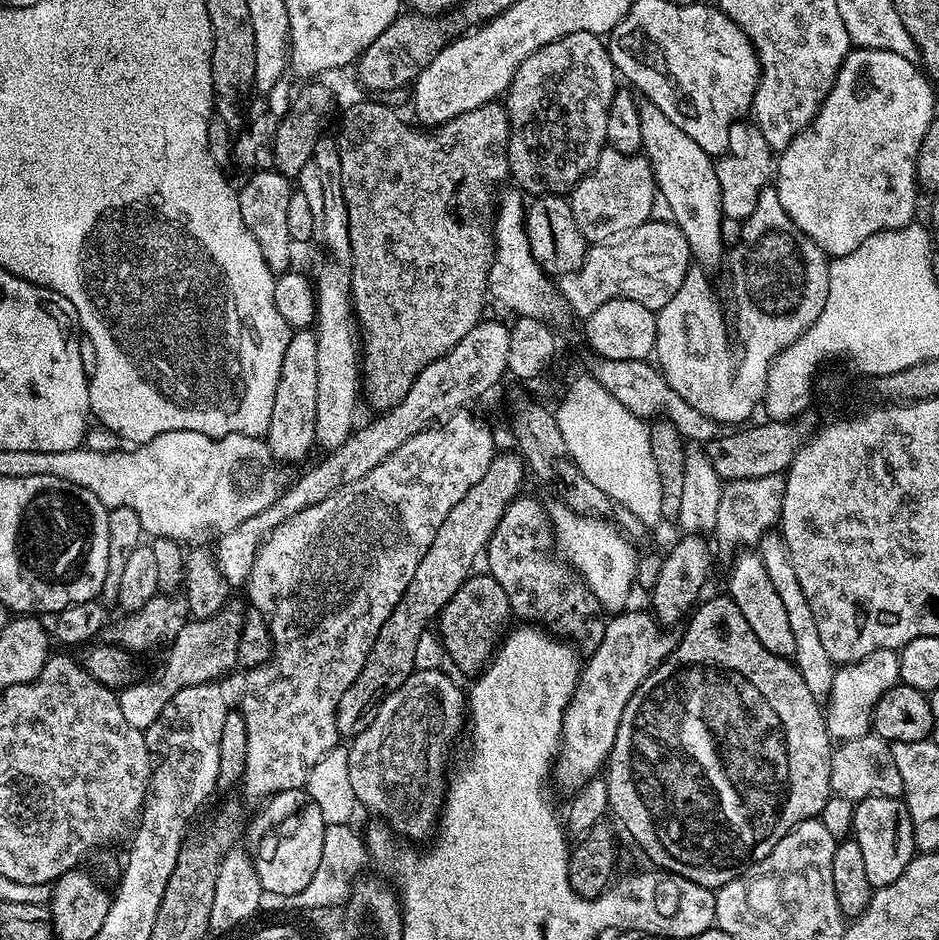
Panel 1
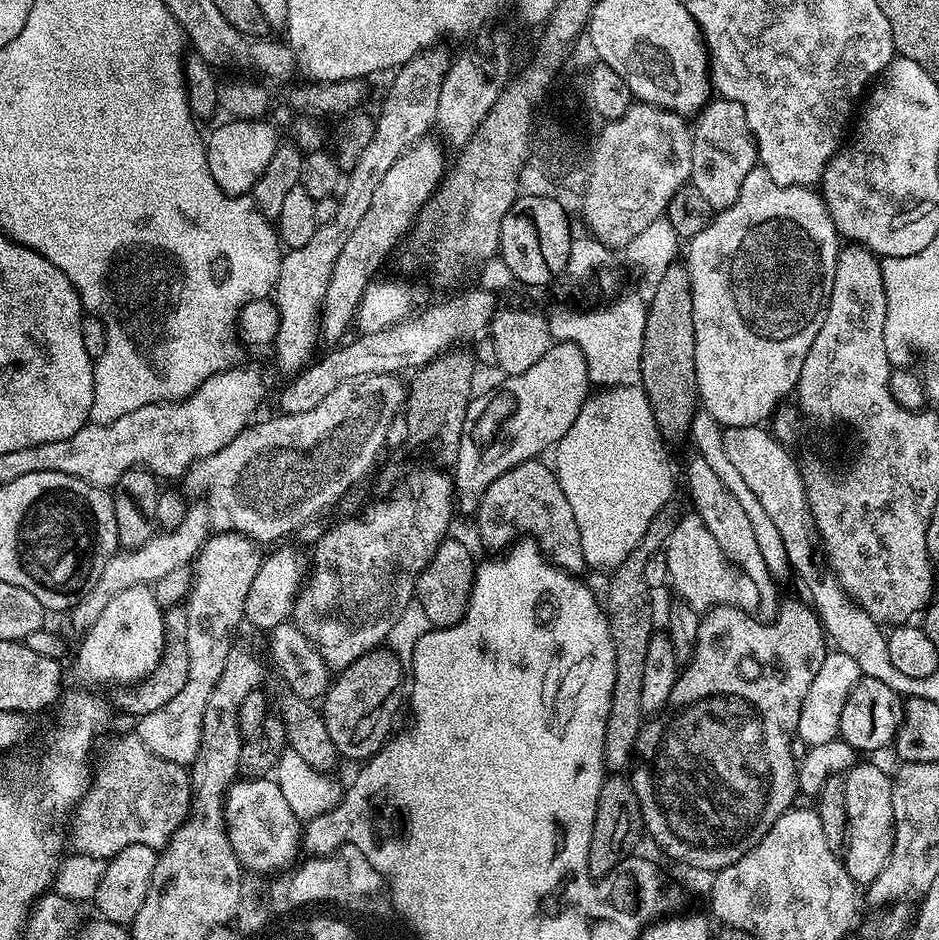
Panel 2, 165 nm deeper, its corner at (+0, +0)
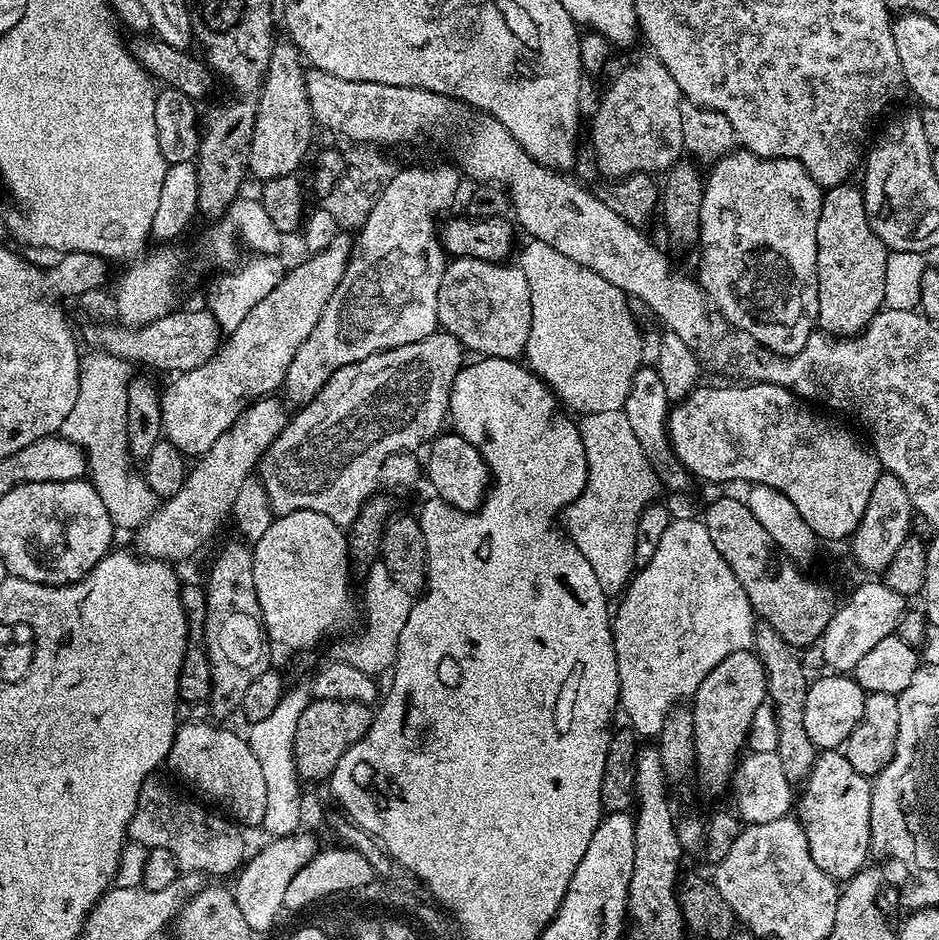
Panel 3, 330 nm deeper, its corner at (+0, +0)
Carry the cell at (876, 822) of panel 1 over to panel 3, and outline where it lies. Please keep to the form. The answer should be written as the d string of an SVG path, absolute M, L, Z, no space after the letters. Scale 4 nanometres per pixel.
M824 750L817 755L808 786L798 796L798 819L806 830L810 854L831 880L847 882L865 871L872 852L872 780L860 774L843 751Z

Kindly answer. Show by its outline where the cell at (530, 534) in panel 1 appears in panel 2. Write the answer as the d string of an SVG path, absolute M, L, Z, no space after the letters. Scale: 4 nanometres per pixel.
M540 458L524 461L495 478L475 510L476 532L486 547L499 550L507 549L521 538L530 539L563 572L583 573L586 565L574 510L570 510L570 502L562 494L555 471L542 461Z

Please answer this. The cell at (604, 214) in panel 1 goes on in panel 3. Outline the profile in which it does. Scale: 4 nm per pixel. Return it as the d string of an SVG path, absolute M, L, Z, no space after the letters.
M647 55L626 65L613 78L612 85L605 90L604 97L596 108L596 117L592 120L592 148L596 151L596 164L608 178L633 176L635 172L663 173L681 159L684 152L680 87L674 78L670 78L670 70L666 70L663 62L657 60L655 55Z

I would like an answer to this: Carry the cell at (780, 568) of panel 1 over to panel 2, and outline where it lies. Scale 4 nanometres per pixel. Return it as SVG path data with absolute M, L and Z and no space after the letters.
M697 411L696 417L692 420L691 440L698 455L706 458L706 466L710 466L710 470L714 470L716 477L723 482L726 490L730 490L730 494L734 494L734 499L741 504L742 511L749 516L750 526L754 530L758 546L762 549L762 558L765 559L770 574L777 582L784 582L787 576L791 577L793 575L793 570L792 564L787 558L786 545L782 542L782 534L778 534L778 529L774 526L774 522L769 515L766 514L762 502L758 502L758 494L754 494L754 490L750 490L750 486L746 486L742 474L738 471L738 466L734 466L730 454L726 454L724 428L708 412Z

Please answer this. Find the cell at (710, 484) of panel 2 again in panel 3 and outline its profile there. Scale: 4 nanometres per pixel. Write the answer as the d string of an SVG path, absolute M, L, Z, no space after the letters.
M642 366L634 374L633 385L630 386L629 396L625 400L623 412L630 418L630 426L638 437L638 442L646 454L646 458L656 469L660 483L666 489L673 488L680 492L690 481L690 473L679 460L676 459L668 439L668 414L670 411L670 397L666 386L662 386L662 378L658 378L655 367Z

